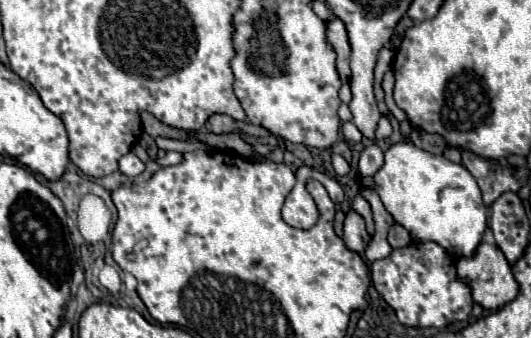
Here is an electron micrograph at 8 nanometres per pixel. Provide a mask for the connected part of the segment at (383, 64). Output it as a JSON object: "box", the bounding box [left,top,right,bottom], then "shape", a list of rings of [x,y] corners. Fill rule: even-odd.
{"box":[374,46,394,114],"shape":[[[384,46],[378,54],[378,60],[376,60],[376,68],[374,68],[374,96],[376,96],[376,102],[378,102],[378,108],[388,114],[386,110],[386,104],[384,104],[384,90],[382,90],[382,76],[384,72],[392,66],[392,60],[394,60],[394,52],[390,50],[390,46]]]}

